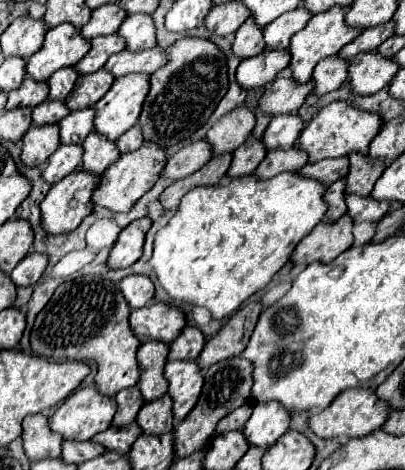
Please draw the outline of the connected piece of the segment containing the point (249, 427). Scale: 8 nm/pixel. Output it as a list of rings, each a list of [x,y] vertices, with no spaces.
[[[271,400],[253,408],[253,414],[243,428],[243,434],[251,446],[269,448],[285,430],[289,430],[289,422],[291,414],[285,412],[285,408],[277,404],[277,400]]]

